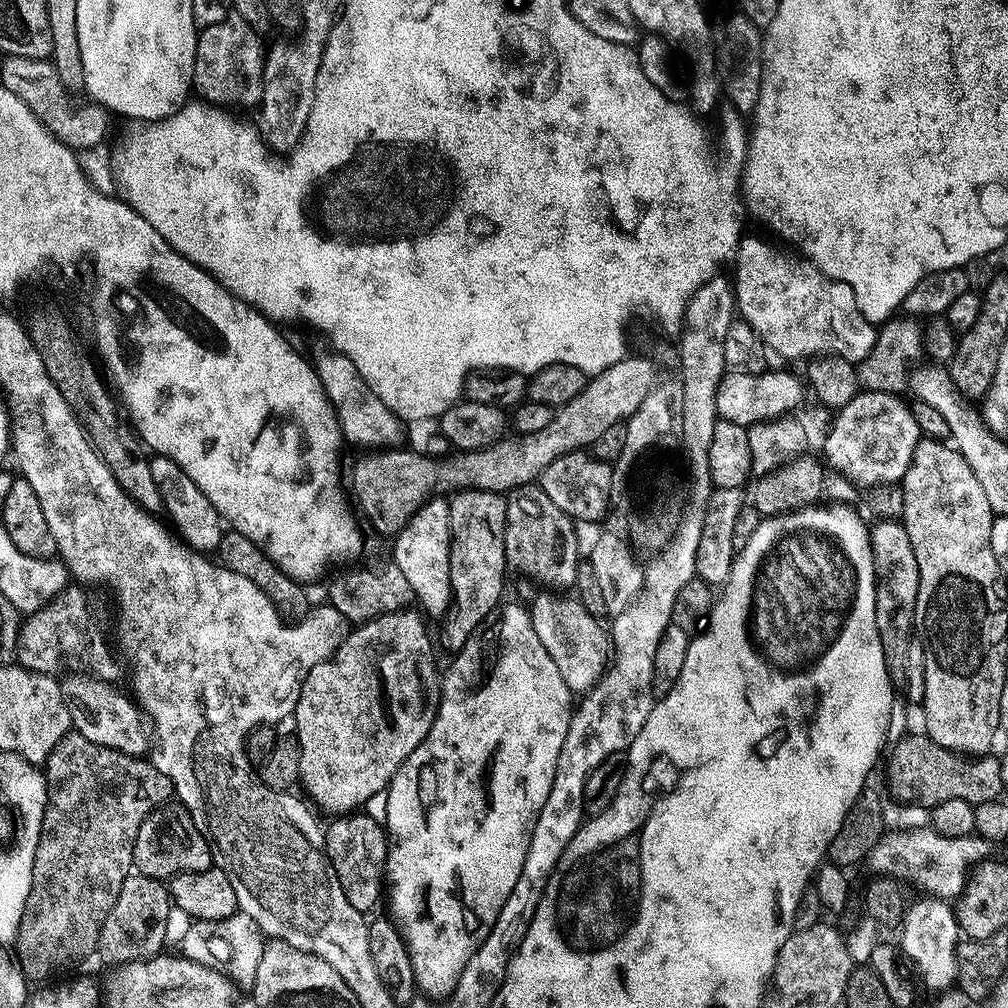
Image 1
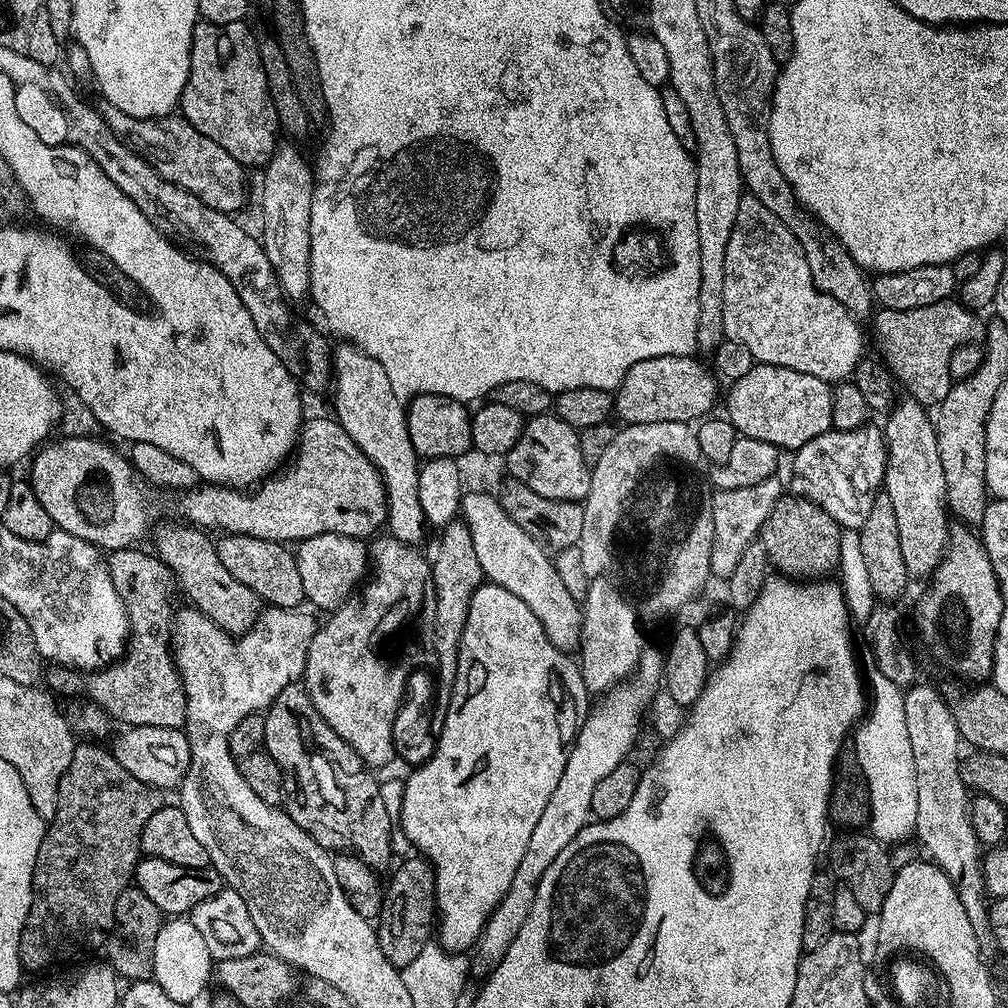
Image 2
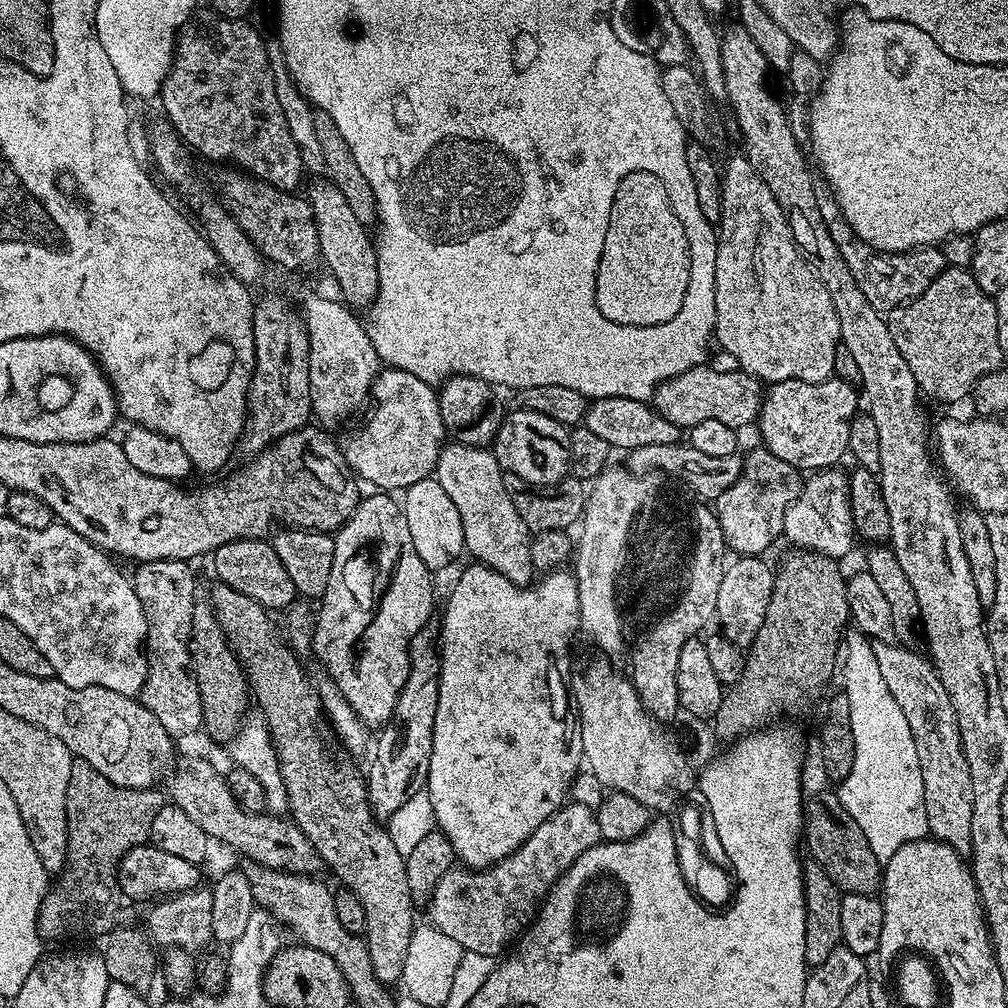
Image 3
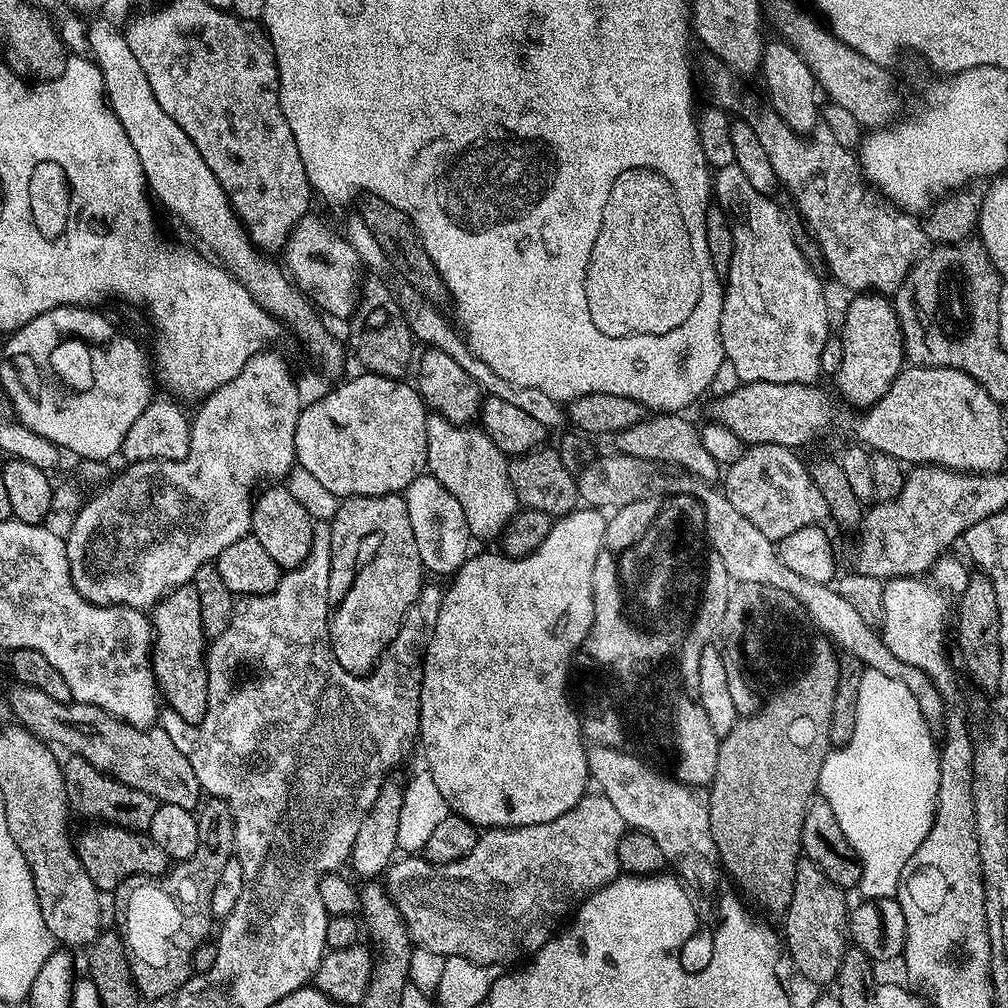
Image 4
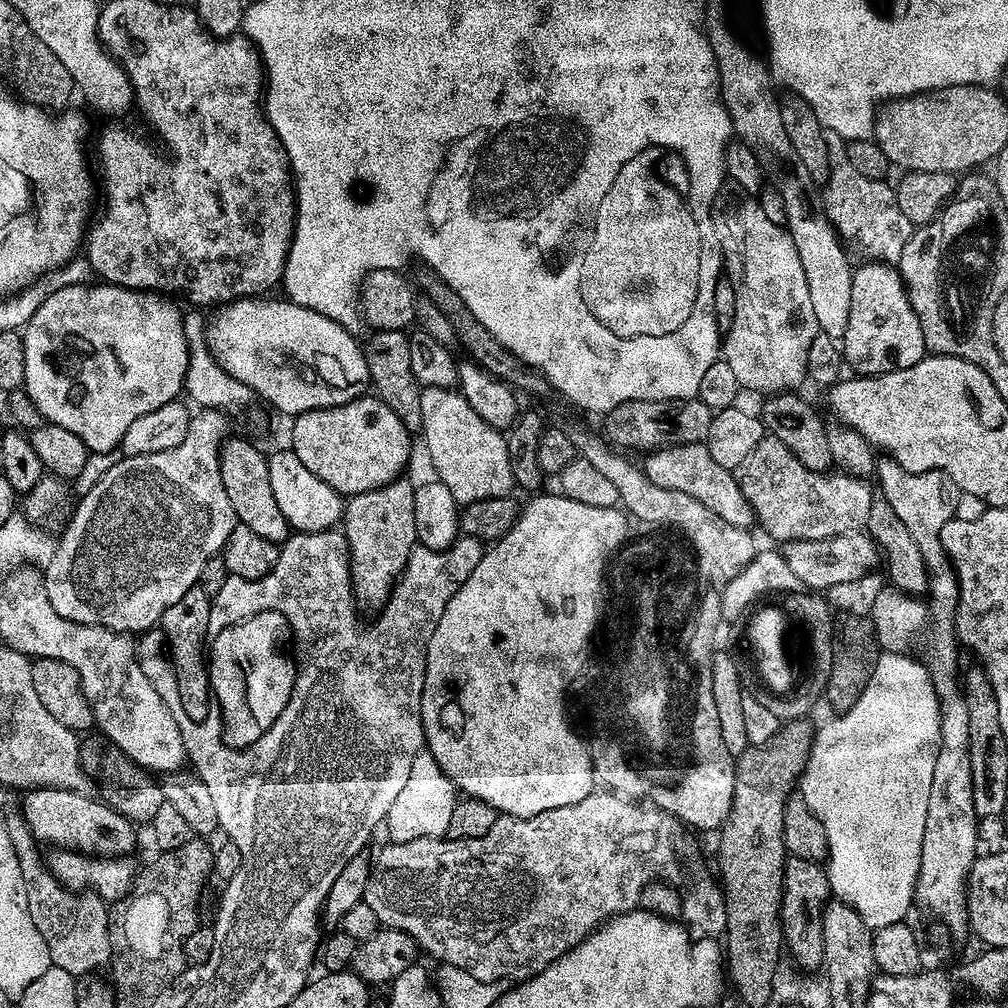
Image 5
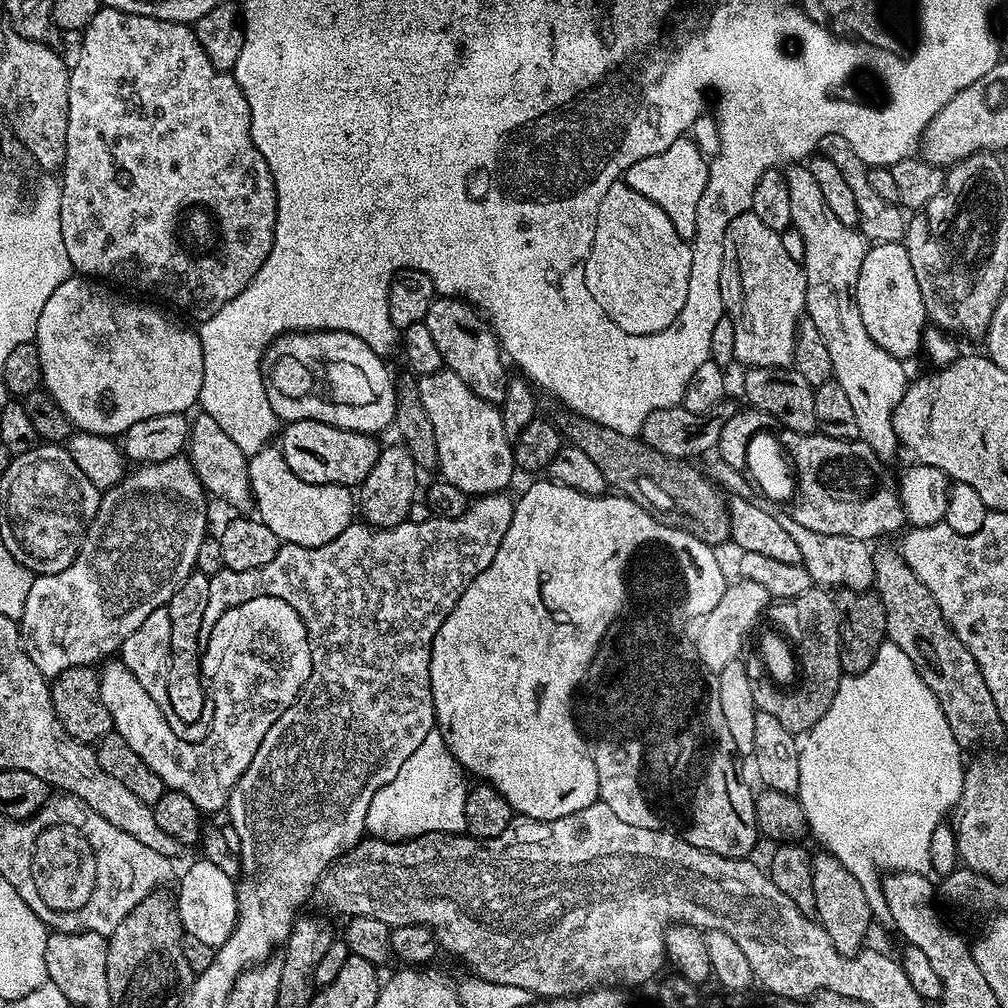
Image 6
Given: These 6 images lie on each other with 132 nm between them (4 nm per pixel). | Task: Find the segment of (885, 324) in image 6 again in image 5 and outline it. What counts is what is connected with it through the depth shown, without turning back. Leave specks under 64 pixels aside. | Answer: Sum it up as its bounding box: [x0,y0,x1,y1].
[842,262,926,376]

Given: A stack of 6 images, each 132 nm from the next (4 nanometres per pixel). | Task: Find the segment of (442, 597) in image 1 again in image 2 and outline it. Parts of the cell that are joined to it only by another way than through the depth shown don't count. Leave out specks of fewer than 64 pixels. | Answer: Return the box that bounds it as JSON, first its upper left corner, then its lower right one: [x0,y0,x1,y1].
[331,342,426,545]

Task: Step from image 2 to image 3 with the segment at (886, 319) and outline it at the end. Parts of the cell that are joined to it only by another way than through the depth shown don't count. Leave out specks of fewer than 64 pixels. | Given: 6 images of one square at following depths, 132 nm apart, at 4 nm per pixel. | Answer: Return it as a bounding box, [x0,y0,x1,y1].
[887,268,1006,400]

